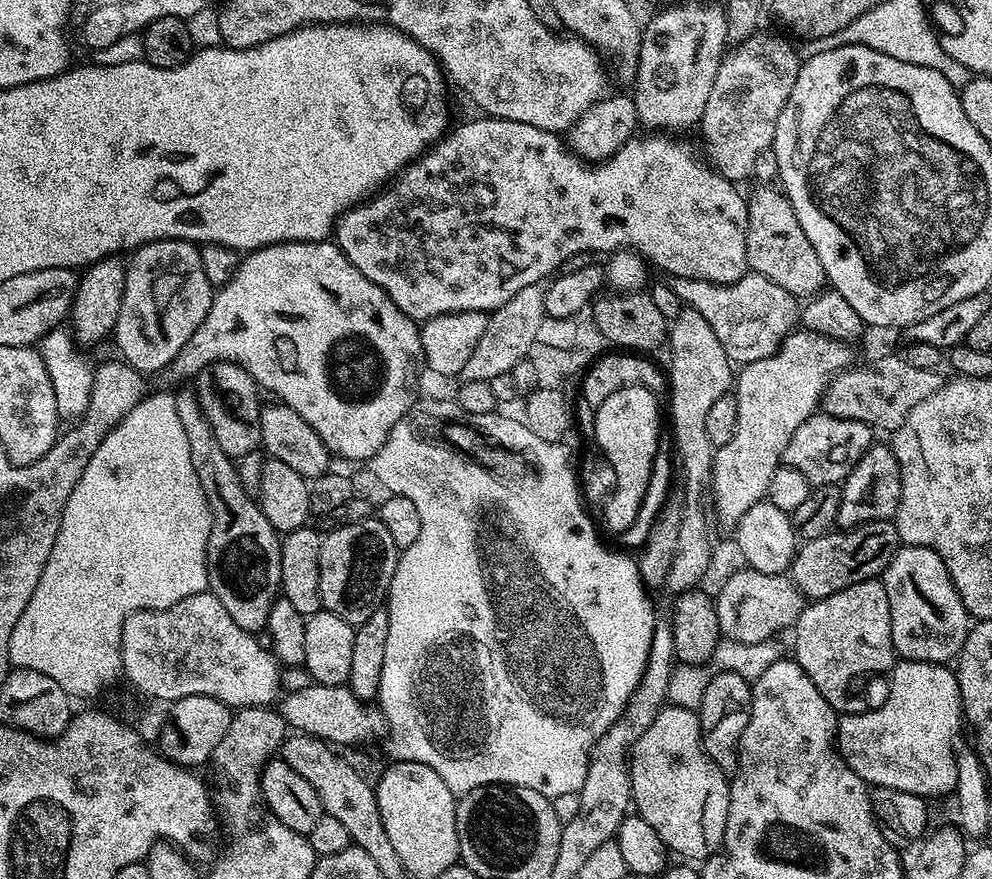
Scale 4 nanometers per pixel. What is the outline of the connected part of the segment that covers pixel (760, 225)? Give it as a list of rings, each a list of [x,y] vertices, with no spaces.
[[[779,187],[756,188],[747,193],[748,229],[746,230],[746,258],[751,271],[770,278],[792,296],[811,298],[825,287],[824,267],[794,214],[794,206]]]

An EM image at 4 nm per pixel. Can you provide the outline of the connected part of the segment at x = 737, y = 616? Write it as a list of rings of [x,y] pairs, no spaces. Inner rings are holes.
[[[744,566],[741,572],[736,572],[720,588],[720,593],[715,593],[716,613],[720,623],[720,631],[727,639],[737,640],[743,644],[757,644],[763,640],[773,639],[783,628],[791,629],[796,619],[806,607],[806,597],[796,589],[791,579],[784,574],[762,574],[758,570]]]

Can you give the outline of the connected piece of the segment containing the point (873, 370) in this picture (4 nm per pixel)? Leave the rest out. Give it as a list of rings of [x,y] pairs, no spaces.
[[[903,355],[880,356],[869,364],[857,363],[836,373],[824,388],[822,412],[825,416],[857,420],[867,424],[873,430],[885,428],[888,434],[896,431],[906,422],[910,410],[918,406],[942,383],[942,376],[937,369],[922,369],[908,362]]]

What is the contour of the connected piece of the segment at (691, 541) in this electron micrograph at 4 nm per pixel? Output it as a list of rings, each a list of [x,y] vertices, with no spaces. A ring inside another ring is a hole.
[[[684,306],[675,320],[671,321],[666,337],[668,368],[666,384],[672,388],[672,436],[676,439],[674,452],[678,457],[678,468],[684,471],[683,491],[687,507],[681,514],[678,548],[674,554],[672,568],[664,580],[663,587],[672,594],[691,592],[708,572],[712,564],[712,536],[704,525],[704,492],[709,491],[712,482],[714,449],[706,435],[706,414],[718,398],[729,395],[734,384],[734,364],[728,359],[718,334],[714,334],[710,322],[698,314],[698,310]],[[733,368],[733,372],[732,372]],[[680,455],[680,456],[679,456]]]

